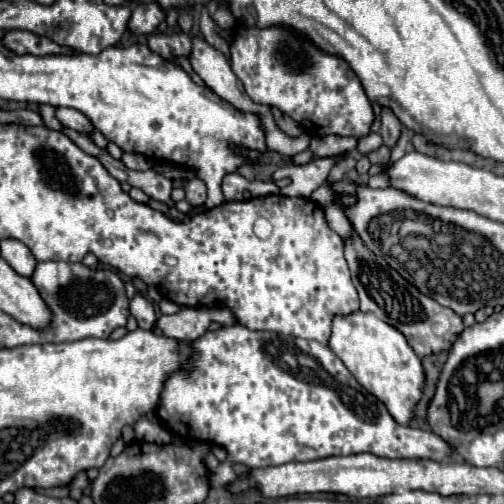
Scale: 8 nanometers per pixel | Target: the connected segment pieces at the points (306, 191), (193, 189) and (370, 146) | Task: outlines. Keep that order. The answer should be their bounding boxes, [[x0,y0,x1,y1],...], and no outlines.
[[272,158,335,198],[185,178,207,206],[357,132,383,154]]

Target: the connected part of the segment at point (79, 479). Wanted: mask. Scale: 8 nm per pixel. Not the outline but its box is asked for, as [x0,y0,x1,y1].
[69,472,87,500]

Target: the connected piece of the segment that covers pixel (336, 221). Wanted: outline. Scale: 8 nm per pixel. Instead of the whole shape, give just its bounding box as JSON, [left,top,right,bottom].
[327,204,351,240]

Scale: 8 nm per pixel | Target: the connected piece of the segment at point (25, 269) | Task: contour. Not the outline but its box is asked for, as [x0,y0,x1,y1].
[1,240,37,278]

